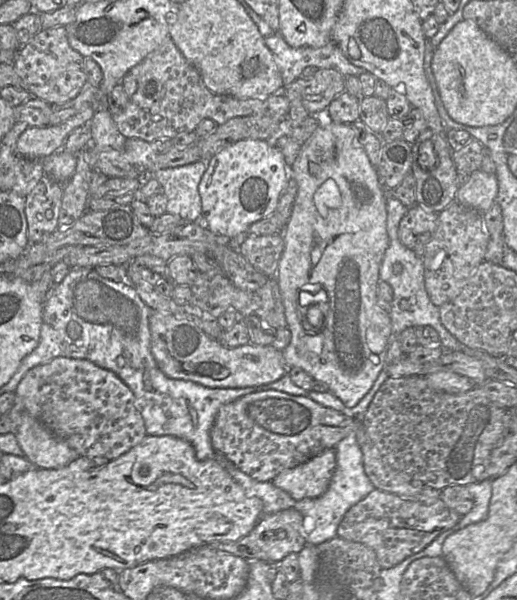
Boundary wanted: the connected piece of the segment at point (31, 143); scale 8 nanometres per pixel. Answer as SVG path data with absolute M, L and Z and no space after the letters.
M87 107L61 124L28 127L17 140L16 155L27 159L43 159L57 149L63 149L68 135L74 129L90 123L95 113L92 107Z

